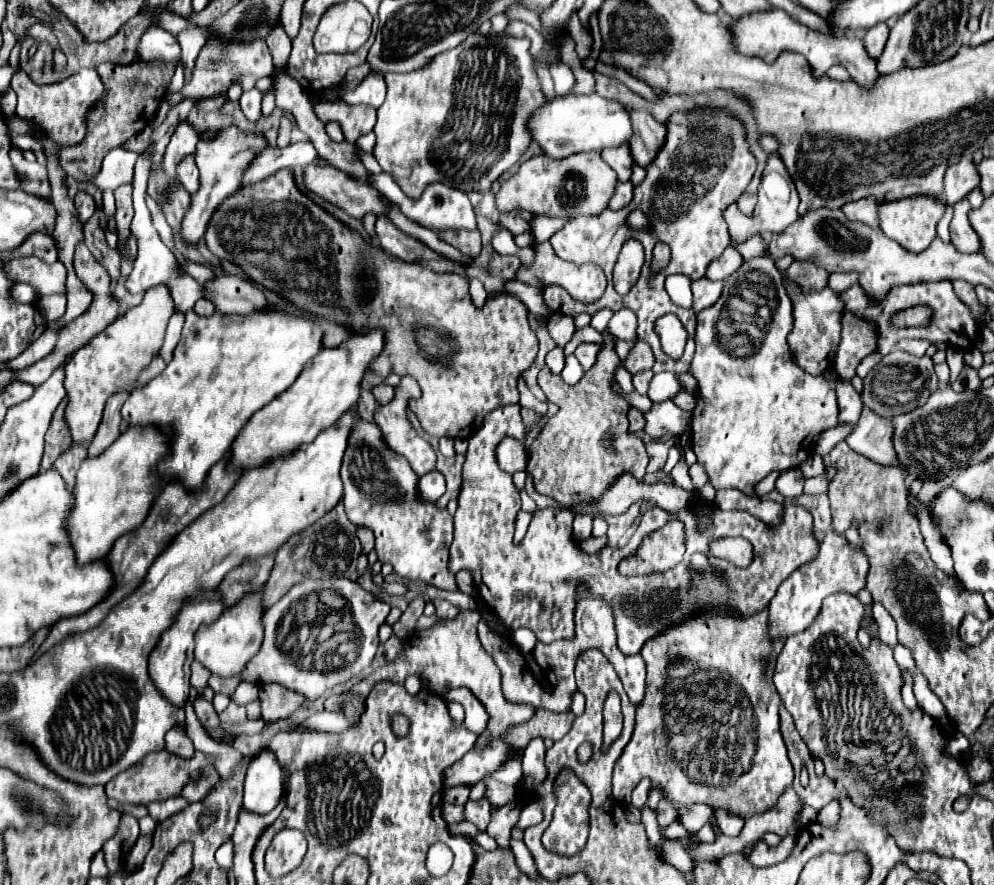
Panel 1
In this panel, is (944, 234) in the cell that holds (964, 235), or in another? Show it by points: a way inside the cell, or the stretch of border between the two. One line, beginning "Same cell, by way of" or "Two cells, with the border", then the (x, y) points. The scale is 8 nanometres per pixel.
Two cells, with the border (951, 243), (950, 224), (952, 218), (954, 217), (953, 205)

